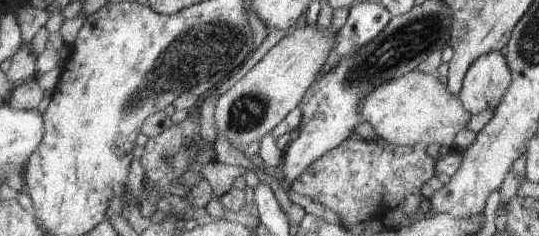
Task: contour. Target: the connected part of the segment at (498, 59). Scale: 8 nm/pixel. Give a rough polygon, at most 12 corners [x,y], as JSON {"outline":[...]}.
{"outline":[[504,51],[481,55],[465,75],[469,113],[498,106],[513,83]]}

